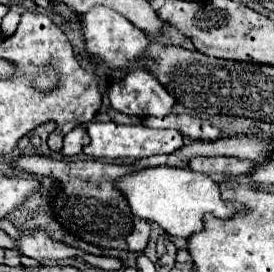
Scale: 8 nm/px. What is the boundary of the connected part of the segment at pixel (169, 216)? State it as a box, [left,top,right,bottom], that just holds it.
[115,167,245,237]

